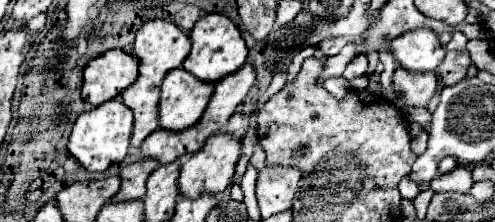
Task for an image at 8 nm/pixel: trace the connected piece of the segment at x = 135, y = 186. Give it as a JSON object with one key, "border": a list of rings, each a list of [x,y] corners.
{"border":[[[144,159],[138,163],[126,165],[120,173],[120,181],[122,181],[120,191],[116,193],[116,197],[112,197],[112,201],[122,203],[122,201],[142,199],[146,193],[146,181],[156,167],[158,167],[158,163],[152,159]]]}

